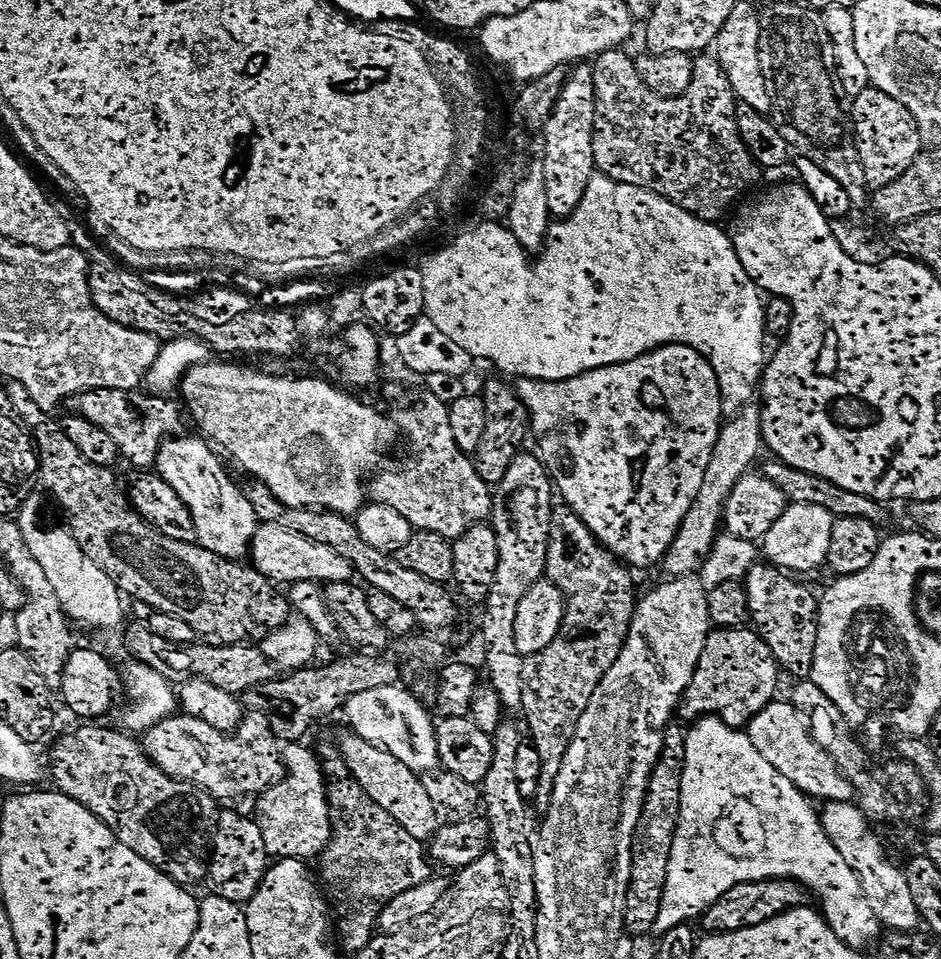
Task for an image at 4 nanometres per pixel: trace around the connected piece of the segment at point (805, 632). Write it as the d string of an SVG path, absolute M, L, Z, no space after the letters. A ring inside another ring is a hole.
M760 564L752 568L746 577L747 599L746 606L748 612L752 615L751 623L755 631L766 642L770 654L776 659L777 664L785 673L788 672L793 678L808 678L812 675L812 659L816 649L816 635L819 630L817 620L817 597L812 597L812 592L804 584L799 584L799 579L791 575L783 574L781 571L770 566Z

